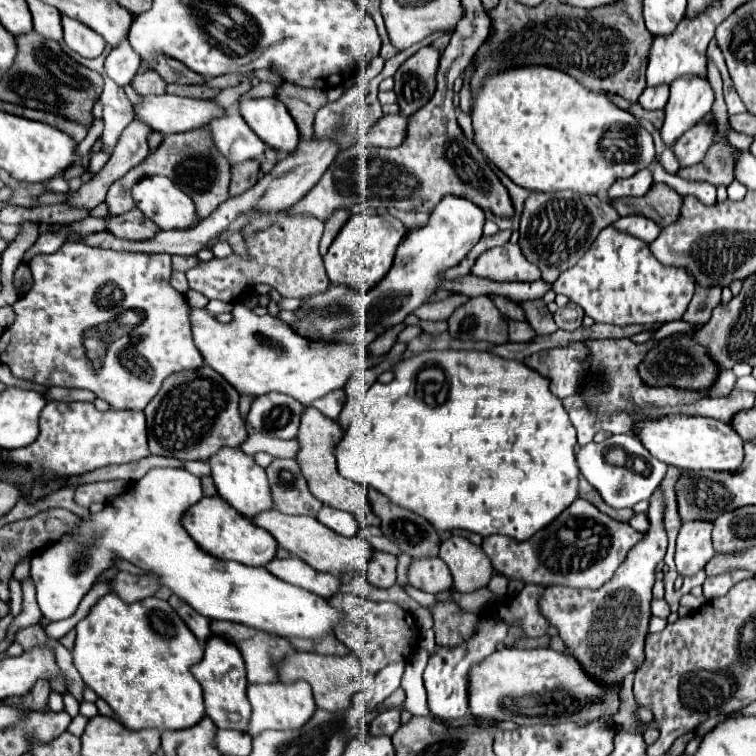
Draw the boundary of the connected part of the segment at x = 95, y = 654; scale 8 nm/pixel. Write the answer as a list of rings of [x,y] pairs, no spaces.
[[[114,592],[100,598],[90,608],[88,616],[76,624],[76,646],[72,650],[74,666],[78,668],[86,686],[90,686],[102,700],[108,702],[108,706],[126,728],[158,728],[160,732],[194,726],[206,714],[202,686],[190,672],[190,668],[200,662],[202,654],[202,642],[198,642],[198,638],[190,632],[190,628],[168,602],[152,596],[126,604]]]

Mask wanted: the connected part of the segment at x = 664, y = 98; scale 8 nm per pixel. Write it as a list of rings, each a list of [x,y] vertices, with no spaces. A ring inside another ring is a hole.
[[[668,86],[658,88],[646,88],[640,96],[640,106],[646,110],[662,110],[668,102]]]

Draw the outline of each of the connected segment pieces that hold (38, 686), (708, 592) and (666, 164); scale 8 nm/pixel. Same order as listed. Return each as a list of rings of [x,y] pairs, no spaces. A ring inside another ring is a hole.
[[[38,680],[34,684],[34,688],[20,700],[22,706],[28,706],[30,710],[48,710],[46,702],[48,702],[48,694],[50,694],[50,684],[48,680]]]
[[[736,570],[734,574],[720,574],[720,576],[712,576],[712,578],[706,578],[704,582],[704,598],[706,600],[714,600],[714,598],[720,598],[724,596],[734,584],[738,584],[740,580],[746,580],[746,578],[752,578],[754,574],[748,572],[748,570]]]
[[[667,148],[660,156],[660,163],[664,169],[670,173],[675,174],[679,169],[679,161],[673,153],[671,148]]]

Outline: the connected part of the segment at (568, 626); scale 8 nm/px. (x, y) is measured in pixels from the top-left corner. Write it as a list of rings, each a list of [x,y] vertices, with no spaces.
[[[656,488],[650,496],[648,522],[650,528],[644,538],[628,552],[624,564],[616,572],[616,578],[606,582],[600,590],[576,590],[566,586],[548,586],[544,590],[540,610],[548,616],[550,624],[560,630],[562,640],[570,646],[570,654],[586,666],[588,674],[604,678],[604,682],[616,682],[628,672],[636,670],[644,660],[644,638],[648,634],[650,600],[654,586],[654,568],[664,560],[668,538],[664,530],[666,500],[662,488]]]

